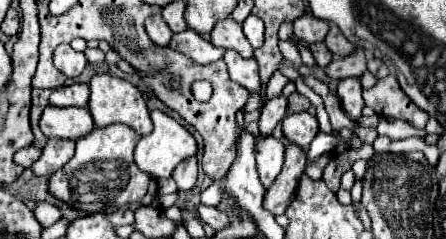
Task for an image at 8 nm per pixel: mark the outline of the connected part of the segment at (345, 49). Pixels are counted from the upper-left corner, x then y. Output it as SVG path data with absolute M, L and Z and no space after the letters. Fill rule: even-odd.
M334 23L330 25L330 31L328 31L324 43L326 43L328 49L330 49L334 55L338 55L338 57L346 57L346 55L350 55L350 53L356 49L356 47L340 33L340 29L338 29Z

